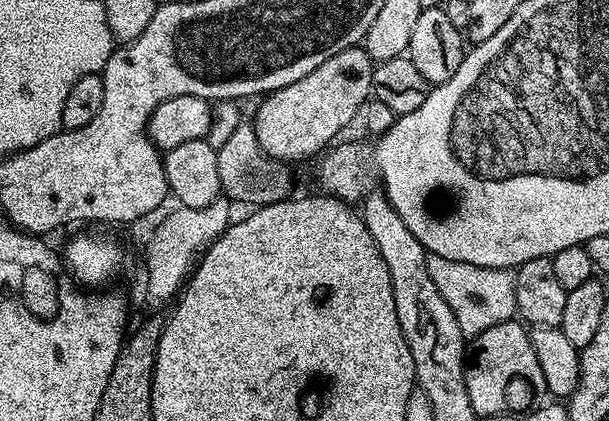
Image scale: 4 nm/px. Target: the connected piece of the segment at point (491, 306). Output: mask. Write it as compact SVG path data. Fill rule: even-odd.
M429 256L430 279L442 291L442 299L450 303L450 311L458 319L458 323L465 327L479 326L489 329L503 321L511 321L517 316L516 300L514 299L515 272L511 269L498 267L474 267L474 263L458 263L454 259L442 259Z

